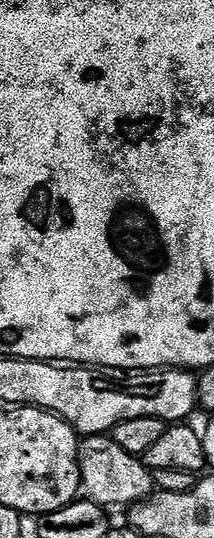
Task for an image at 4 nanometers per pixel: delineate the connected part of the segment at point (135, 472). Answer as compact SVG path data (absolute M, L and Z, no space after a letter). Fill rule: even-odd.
M88 435L81 440L78 451L80 483L87 500L95 505L124 505L131 507L140 501L147 501L154 492L153 470L144 466L141 458L130 455L118 447L108 435Z

